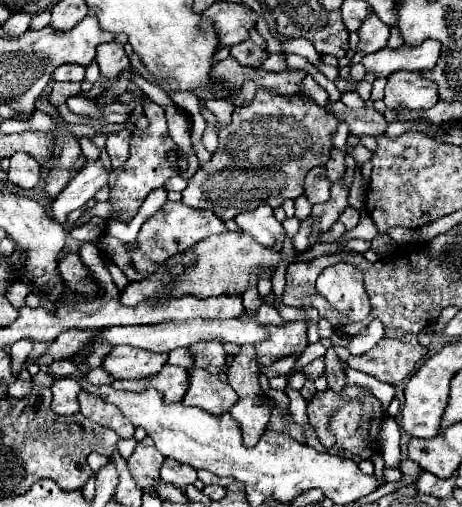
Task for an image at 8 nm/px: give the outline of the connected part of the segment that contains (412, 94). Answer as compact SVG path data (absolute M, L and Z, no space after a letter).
M396 72L388 76L384 104L388 108L406 106L410 110L432 108L440 100L436 82L424 78L420 72Z

